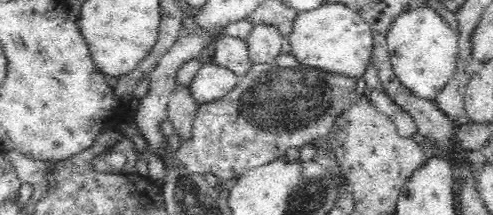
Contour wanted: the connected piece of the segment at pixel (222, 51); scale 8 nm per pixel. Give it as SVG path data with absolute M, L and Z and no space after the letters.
M219 35L213 42L211 60L216 65L228 68L238 78L245 76L254 65L249 58L246 41L227 35Z

